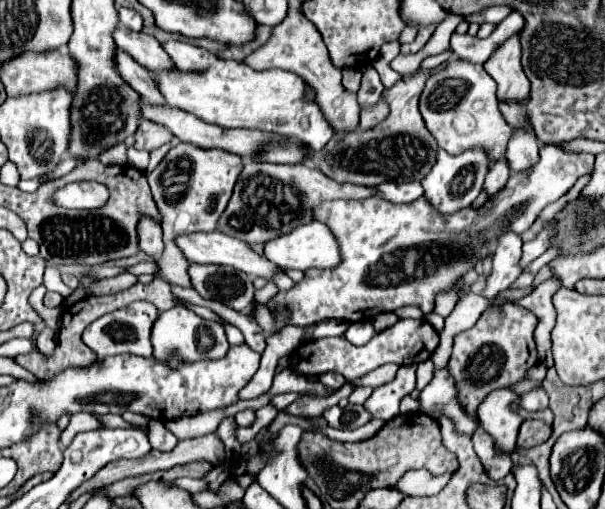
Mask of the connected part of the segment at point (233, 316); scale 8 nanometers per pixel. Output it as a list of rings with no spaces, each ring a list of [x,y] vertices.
[[[205,300],[201,306],[207,306],[211,308],[213,312],[217,312],[223,320],[235,324],[243,336],[245,336],[245,342],[257,350],[257,352],[263,352],[265,350],[265,330],[257,324],[257,320],[247,314],[247,312],[239,312],[239,310],[231,310],[229,306],[221,306],[219,302],[211,302],[211,300]]]

